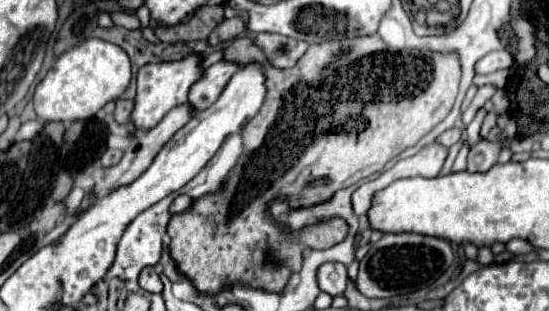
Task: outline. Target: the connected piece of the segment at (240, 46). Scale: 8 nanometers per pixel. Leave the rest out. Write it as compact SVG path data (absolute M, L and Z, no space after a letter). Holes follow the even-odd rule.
M249 34L235 38L223 50L225 62L237 62L239 68L249 64L259 64L263 68L267 96L261 110L245 124L245 130L241 130L243 154L227 174L221 190L193 200L193 206L185 210L185 214L173 214L169 220L167 234L171 236L171 256L175 258L179 272L185 274L199 292L217 294L223 286L233 282L281 292L291 274L301 268L303 252L307 248L325 250L339 244L345 240L349 226L343 218L327 218L307 224L293 234L267 214L269 202L277 196L285 198L289 208L309 208L327 202L337 190L381 172L391 158L415 146L451 110L461 80L461 62L455 52L391 52L379 34L351 38L351 52L343 58L335 58L335 52L341 46L341 42L311 44L301 60L287 70L279 70L265 62ZM321 178L329 178L329 182L311 186Z

